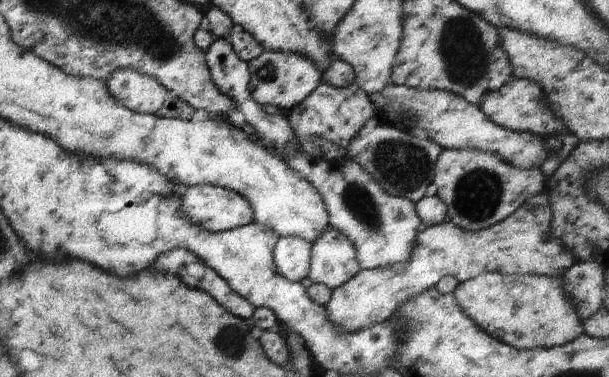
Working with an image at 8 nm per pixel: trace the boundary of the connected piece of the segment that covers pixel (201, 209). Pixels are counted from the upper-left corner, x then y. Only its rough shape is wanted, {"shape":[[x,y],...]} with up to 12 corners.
{"shape":[[214,185],[183,188],[190,223],[211,233],[253,222],[249,202]]}

